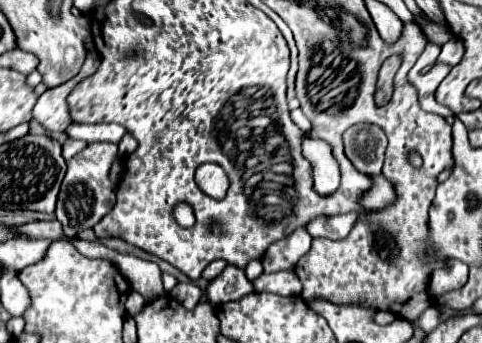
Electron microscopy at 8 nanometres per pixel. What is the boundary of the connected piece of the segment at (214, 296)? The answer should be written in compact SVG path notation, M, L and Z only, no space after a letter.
M227 266L217 278L213 278L205 290L207 300L211 304L223 304L223 302L231 302L231 300L239 300L245 294L253 292L251 282L247 280L245 272L237 266Z

